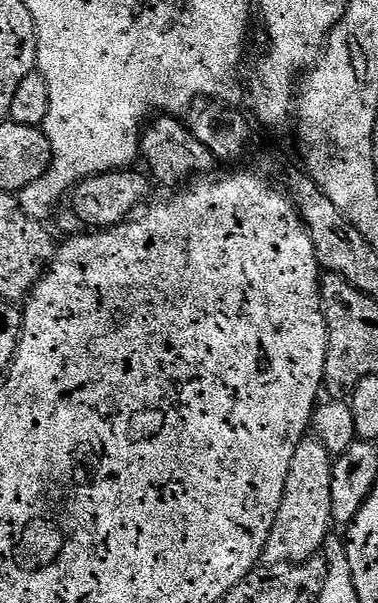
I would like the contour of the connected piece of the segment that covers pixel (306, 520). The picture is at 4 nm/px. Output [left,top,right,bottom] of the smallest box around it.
[261,436,333,564]

